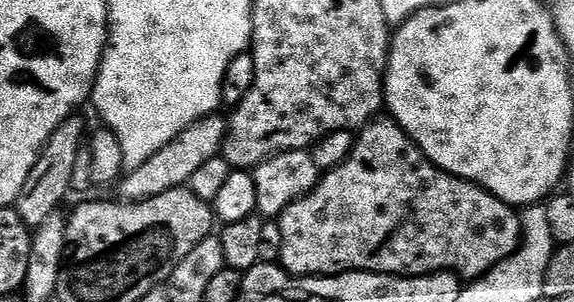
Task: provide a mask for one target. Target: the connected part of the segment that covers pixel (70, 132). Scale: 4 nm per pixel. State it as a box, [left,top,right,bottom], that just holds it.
[16,116,88,231]

